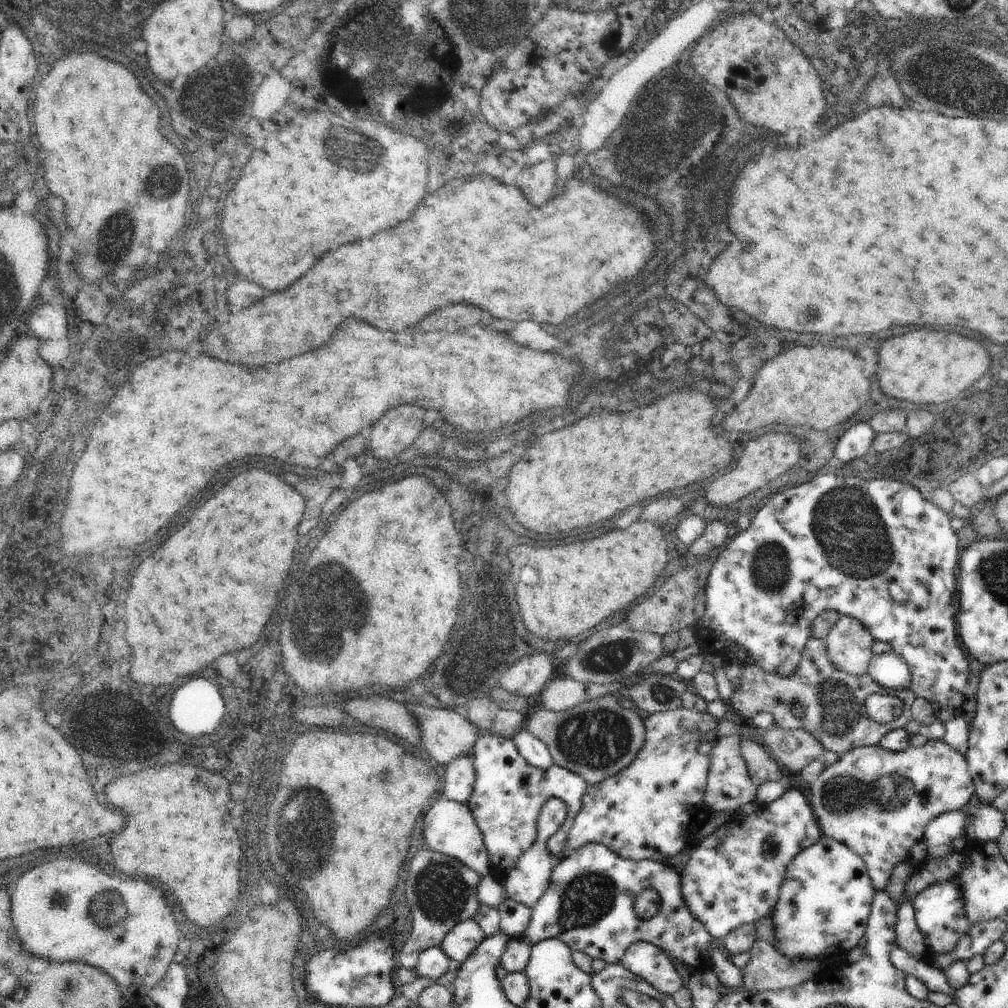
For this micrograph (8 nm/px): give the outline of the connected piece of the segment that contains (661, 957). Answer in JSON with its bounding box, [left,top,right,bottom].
[619,942,685,996]

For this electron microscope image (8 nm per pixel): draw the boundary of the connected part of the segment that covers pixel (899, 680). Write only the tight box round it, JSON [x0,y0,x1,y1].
[867,652,911,690]

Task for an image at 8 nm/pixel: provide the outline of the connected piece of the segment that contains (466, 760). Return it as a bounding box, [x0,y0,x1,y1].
[443,756,475,804]

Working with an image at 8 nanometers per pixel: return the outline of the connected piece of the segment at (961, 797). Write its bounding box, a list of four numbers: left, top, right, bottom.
[807,738,975,892]

